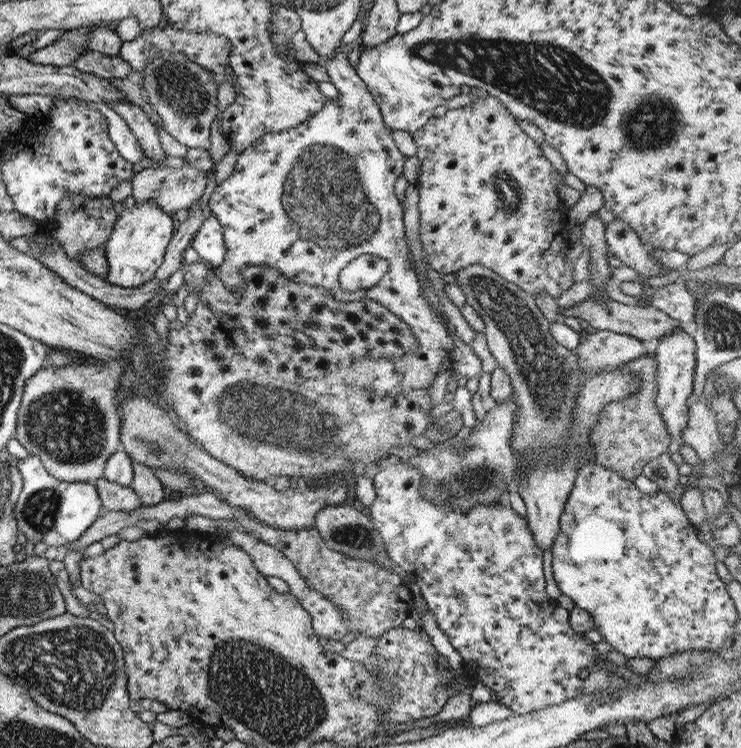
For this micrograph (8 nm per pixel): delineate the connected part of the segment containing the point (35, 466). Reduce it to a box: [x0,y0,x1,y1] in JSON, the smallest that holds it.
[13,455,101,548]

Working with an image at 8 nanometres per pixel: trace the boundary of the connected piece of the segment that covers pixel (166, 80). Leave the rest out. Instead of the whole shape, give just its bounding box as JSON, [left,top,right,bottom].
[139,53,217,150]

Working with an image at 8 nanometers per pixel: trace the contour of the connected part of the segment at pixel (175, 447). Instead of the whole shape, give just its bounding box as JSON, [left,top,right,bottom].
[117,392,347,531]

